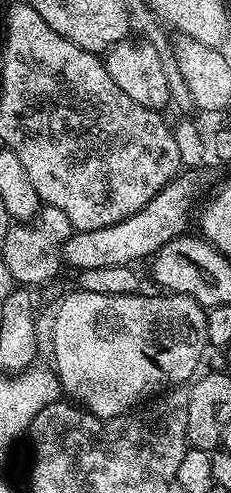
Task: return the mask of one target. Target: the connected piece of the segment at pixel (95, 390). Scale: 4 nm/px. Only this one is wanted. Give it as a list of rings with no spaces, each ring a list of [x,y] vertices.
[[[79,288],[73,291],[61,300],[52,322],[52,358],[56,361],[54,369],[61,391],[94,416],[117,418],[119,414],[127,414],[165,388],[187,383],[201,369],[200,357],[209,349],[206,310],[190,296],[164,292],[102,296],[102,292],[86,292]]]

